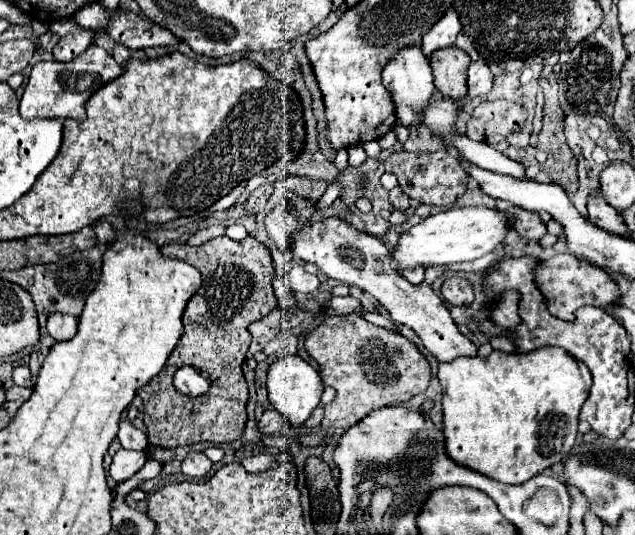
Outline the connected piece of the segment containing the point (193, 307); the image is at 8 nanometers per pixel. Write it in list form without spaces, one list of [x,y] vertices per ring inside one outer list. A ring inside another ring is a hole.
[[[220,236],[198,248],[166,244],[162,246],[162,254],[182,258],[198,268],[202,274],[202,286],[186,304],[182,314],[184,334],[164,370],[154,376],[148,386],[140,388],[148,444],[176,448],[196,442],[222,444],[238,440],[244,432],[248,404],[248,384],[242,374],[242,364],[250,346],[248,326],[272,312],[278,304],[272,288],[274,264],[270,252],[252,236],[244,242]],[[180,366],[194,366],[196,370],[206,372],[210,378],[210,392],[200,400],[184,400],[184,396],[172,386],[172,374]]]

